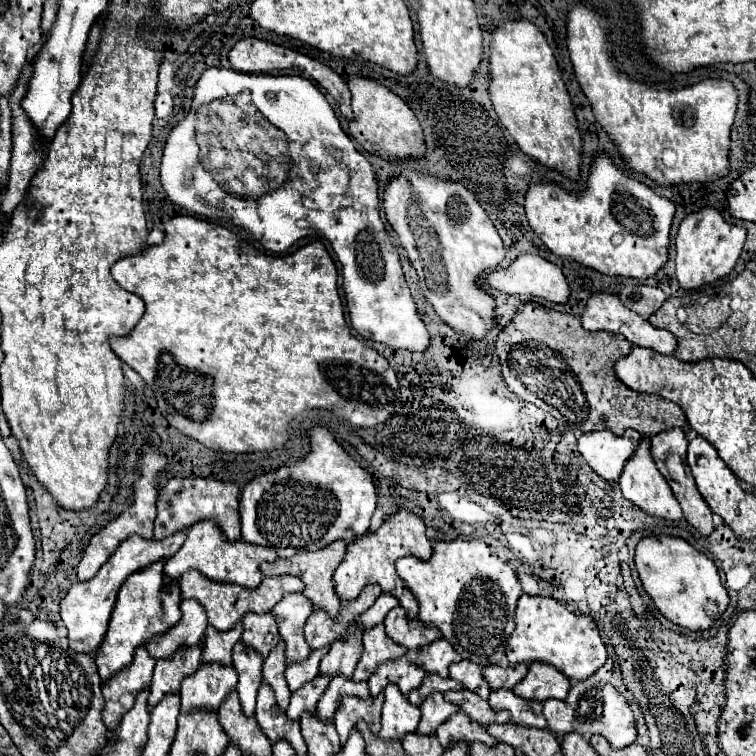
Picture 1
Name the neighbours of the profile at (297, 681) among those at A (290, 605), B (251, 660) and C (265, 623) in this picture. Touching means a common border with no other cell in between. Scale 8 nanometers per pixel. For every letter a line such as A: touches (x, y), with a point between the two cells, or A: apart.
A: touches (301, 661)
B: apart
C: apart

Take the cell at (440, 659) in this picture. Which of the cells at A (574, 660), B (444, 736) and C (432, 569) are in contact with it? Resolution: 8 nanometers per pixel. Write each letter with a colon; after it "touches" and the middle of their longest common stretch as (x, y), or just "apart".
A: apart
B: apart
C: touches (452, 647)

